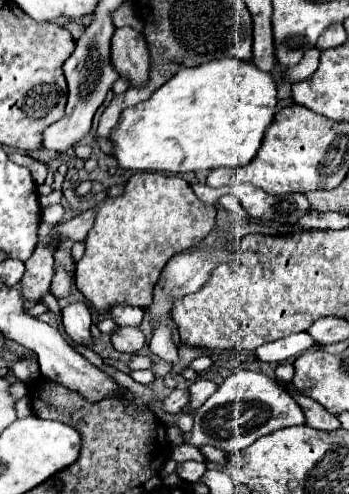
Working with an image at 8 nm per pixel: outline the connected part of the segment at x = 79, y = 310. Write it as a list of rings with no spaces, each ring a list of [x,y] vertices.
[[[86,303],[66,305],[62,309],[62,317],[64,317],[64,331],[74,343],[84,345],[84,347],[94,343],[94,339],[90,335],[92,317],[90,317],[90,307]]]

